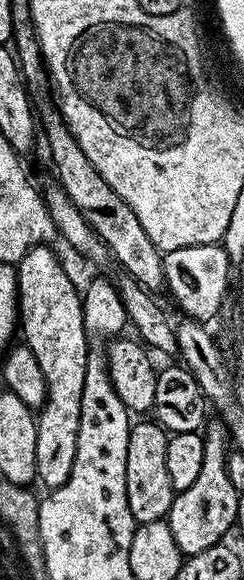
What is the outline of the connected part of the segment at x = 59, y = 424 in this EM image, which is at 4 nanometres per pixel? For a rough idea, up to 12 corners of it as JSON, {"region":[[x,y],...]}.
{"region":[[49,246],[17,269],[19,332],[49,389],[37,480],[75,466],[91,341],[85,305]]}

